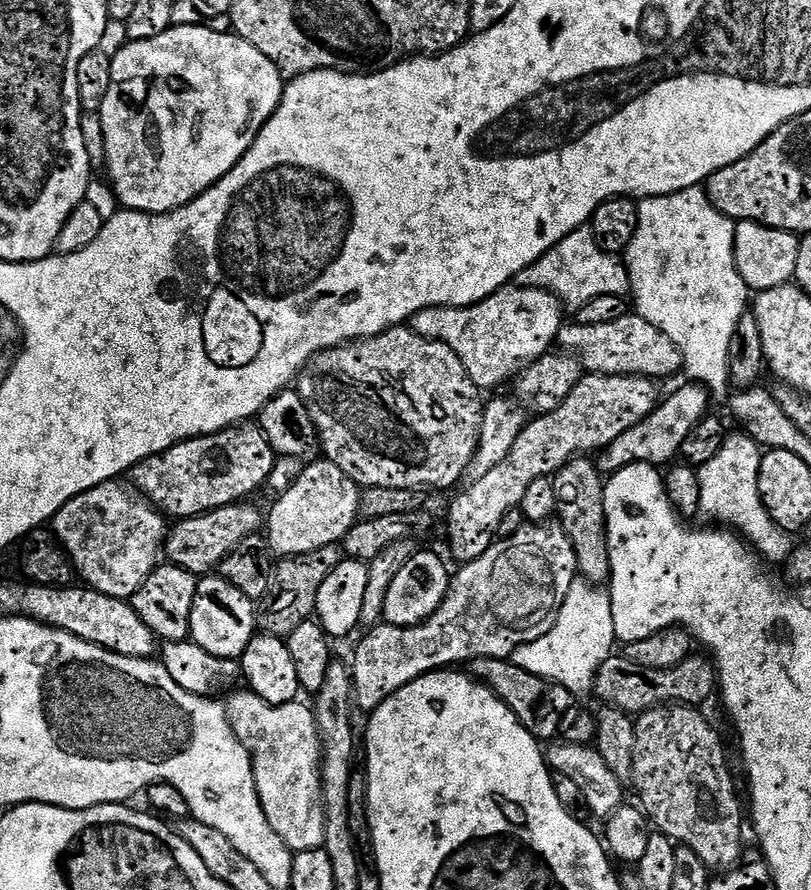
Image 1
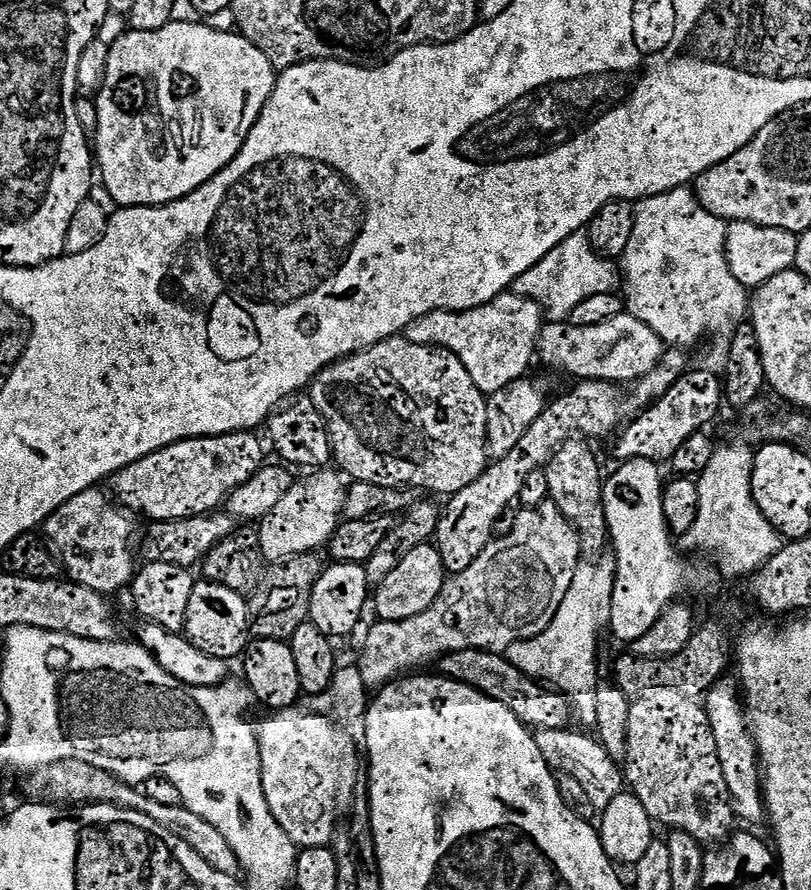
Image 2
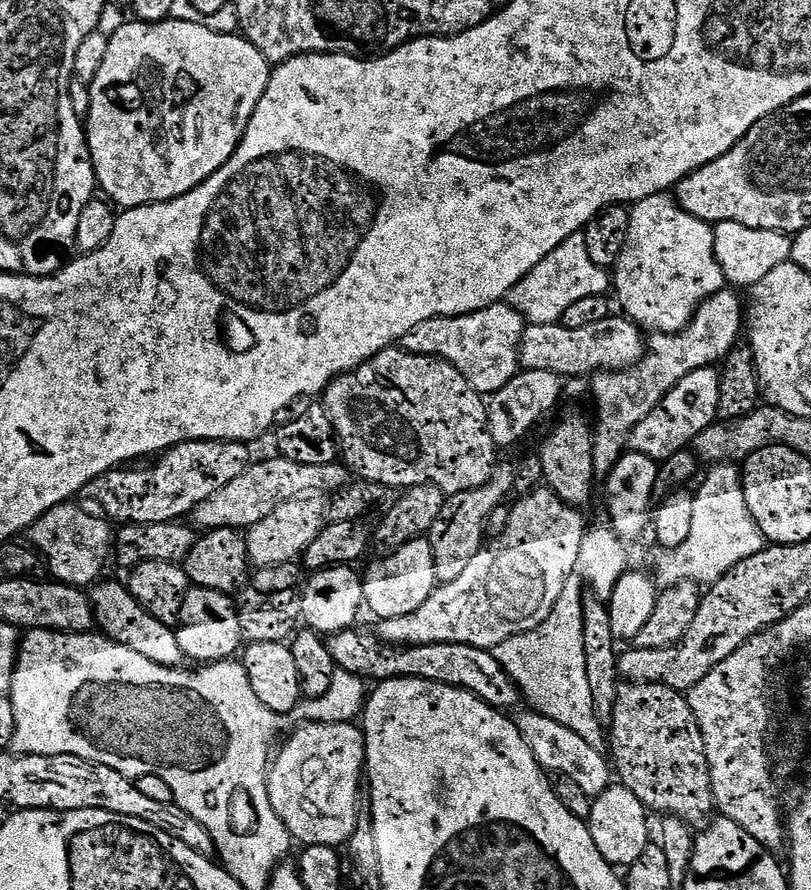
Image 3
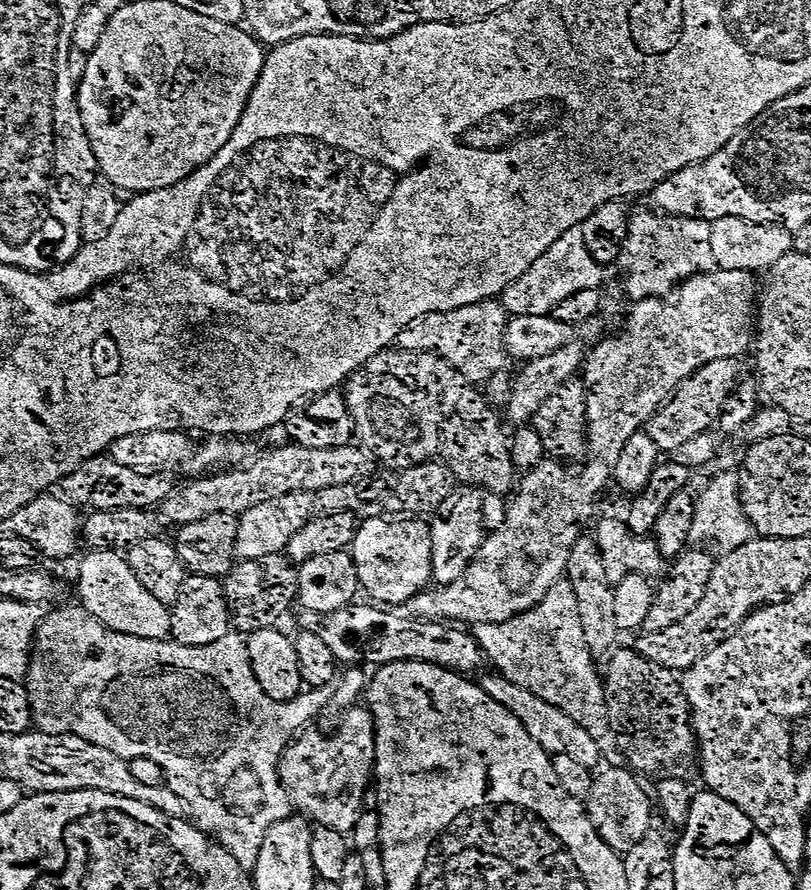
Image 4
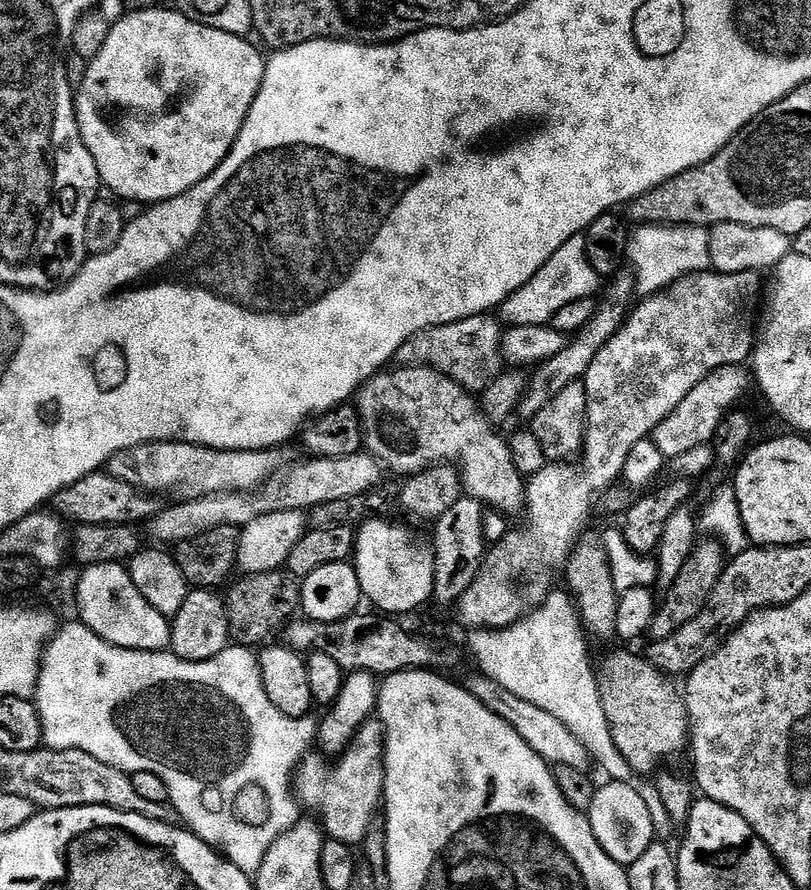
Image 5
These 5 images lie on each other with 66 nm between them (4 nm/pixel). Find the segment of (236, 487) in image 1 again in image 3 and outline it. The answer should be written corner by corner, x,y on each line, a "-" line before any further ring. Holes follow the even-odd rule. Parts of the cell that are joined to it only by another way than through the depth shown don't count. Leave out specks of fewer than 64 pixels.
187,440
169,448
155,461
157,464
153,468
135,472
132,469
135,467
121,466
103,472
90,481
78,496
105,520
120,526
179,521
206,502
210,494
218,494
226,482
234,482
234,478
248,469
254,460
248,448
247,443
238,440

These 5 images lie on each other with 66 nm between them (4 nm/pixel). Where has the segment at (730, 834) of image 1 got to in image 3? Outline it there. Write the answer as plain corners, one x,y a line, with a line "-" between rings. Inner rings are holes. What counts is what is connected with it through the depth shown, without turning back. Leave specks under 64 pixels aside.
621,683
610,721
610,748
611,744
610,756
614,761
614,772
619,783
629,788
641,800
645,809
653,813
660,812
664,816
677,816
679,820
685,820
693,826
707,821
713,815
711,812
714,812
716,799
712,793
710,766
706,762
702,730
687,699
681,693
664,684

